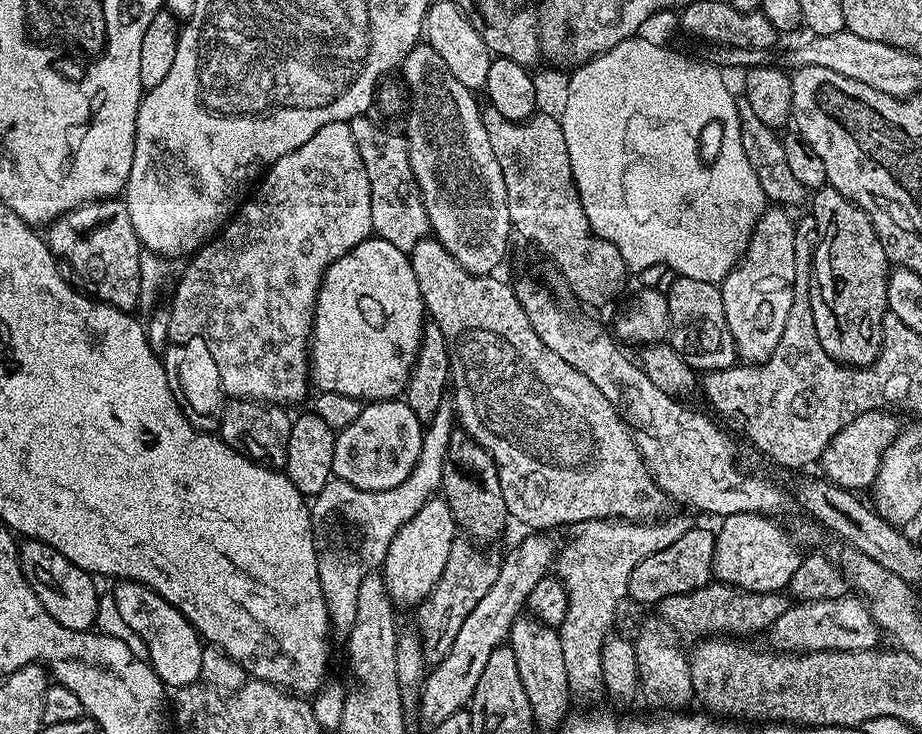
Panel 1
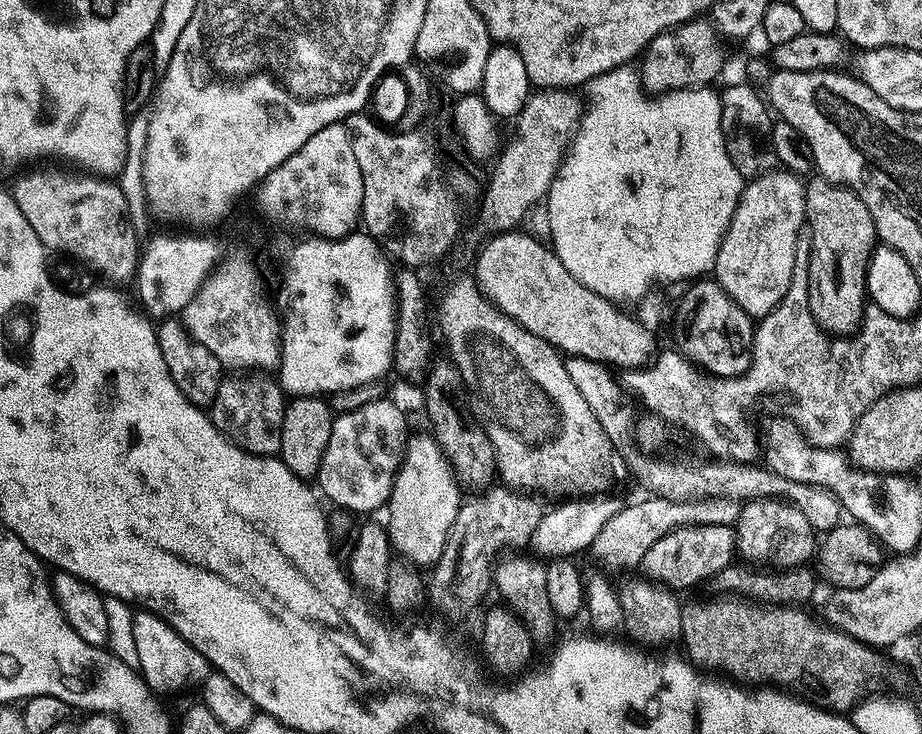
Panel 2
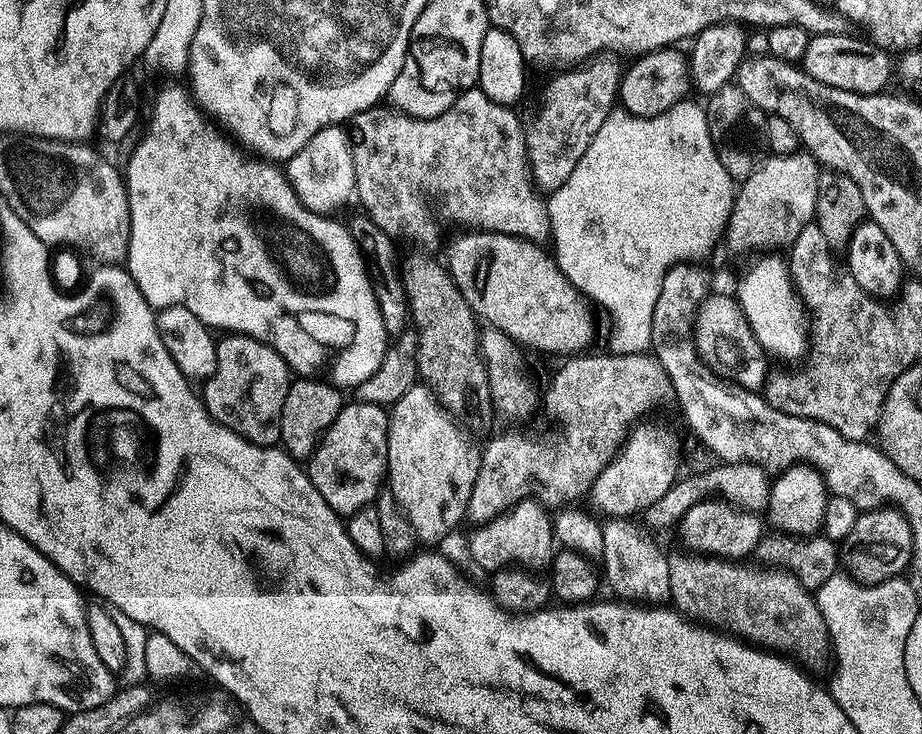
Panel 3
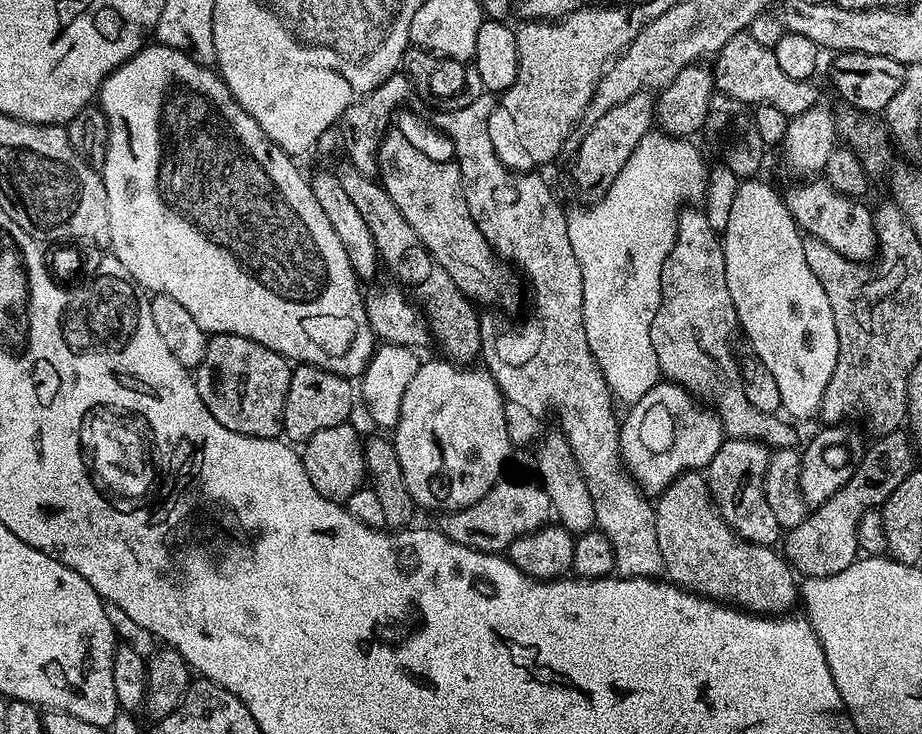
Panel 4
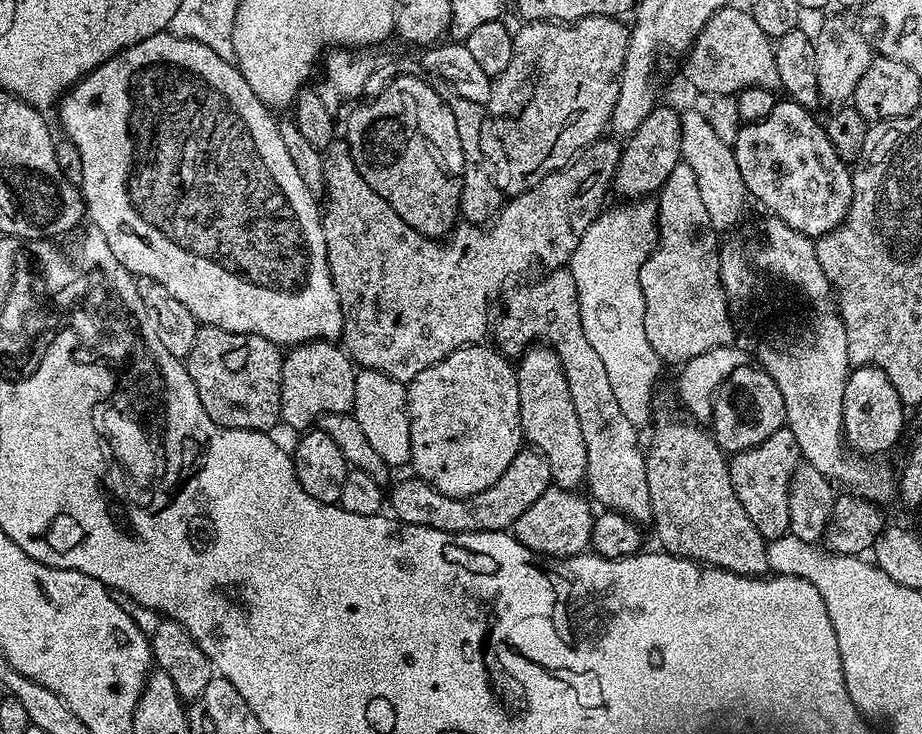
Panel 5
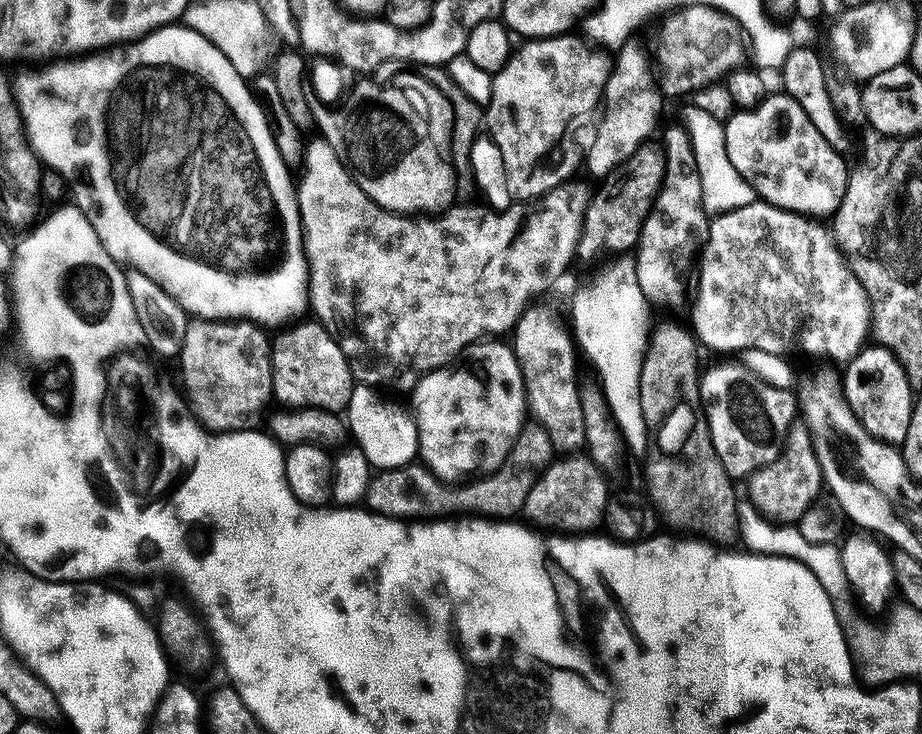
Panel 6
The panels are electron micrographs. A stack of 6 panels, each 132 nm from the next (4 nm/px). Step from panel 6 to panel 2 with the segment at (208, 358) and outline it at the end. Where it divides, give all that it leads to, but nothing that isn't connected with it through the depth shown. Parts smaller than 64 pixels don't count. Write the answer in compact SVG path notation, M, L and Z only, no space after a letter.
M244 370L239 374L228 374L221 379L218 394L212 399L210 415L214 426L226 439L256 456L276 456L282 446L282 418L286 393L277 377L264 370Z

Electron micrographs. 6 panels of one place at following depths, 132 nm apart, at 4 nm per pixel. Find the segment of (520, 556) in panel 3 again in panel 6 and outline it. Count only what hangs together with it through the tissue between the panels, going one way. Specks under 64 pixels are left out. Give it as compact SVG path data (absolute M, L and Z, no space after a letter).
M528 422L520 429L508 457L492 472L455 484L439 480L420 462L403 464L401 468L385 468L373 475L363 503L367 511L375 512L378 516L391 516L394 520L409 522L431 522L453 514L508 520L523 513L526 498L530 490L534 490L534 482L538 482L538 478L548 469L553 459L554 449L550 434L546 434L542 425Z

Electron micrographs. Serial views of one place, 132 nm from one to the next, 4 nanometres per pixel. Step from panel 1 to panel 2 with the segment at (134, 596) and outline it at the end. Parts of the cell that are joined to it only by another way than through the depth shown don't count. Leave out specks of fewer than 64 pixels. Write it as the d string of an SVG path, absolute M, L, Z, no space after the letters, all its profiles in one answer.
M137 611L132 616L132 645L136 651L135 667L157 694L163 692L180 692L183 688L192 688L203 685L208 677L210 665L207 658L198 654L190 642L186 642L176 633L161 616L152 612Z

